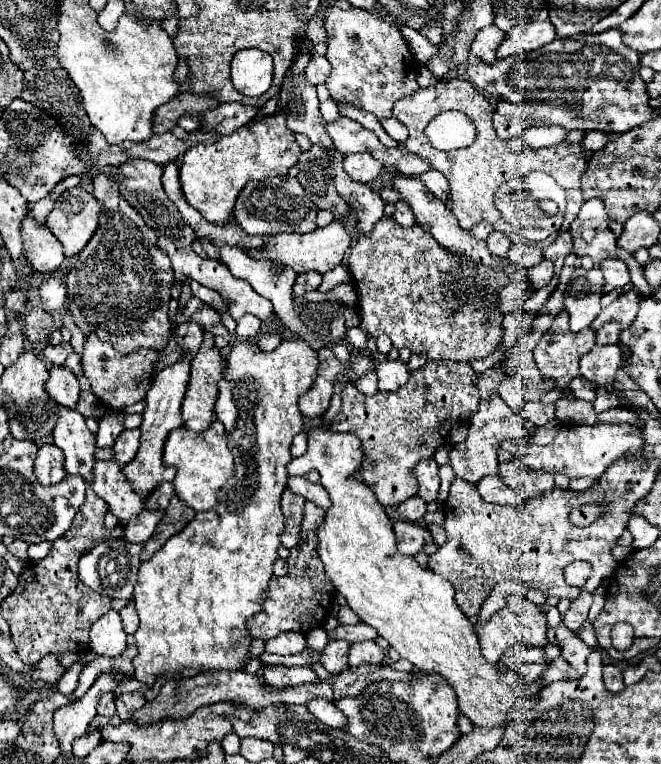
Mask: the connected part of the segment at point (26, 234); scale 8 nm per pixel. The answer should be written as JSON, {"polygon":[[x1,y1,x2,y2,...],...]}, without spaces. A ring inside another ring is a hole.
{"polygon":[[30,211,22,221,22,241,24,257,40,273,54,271,64,259,60,241,52,235,46,223,38,223]]}

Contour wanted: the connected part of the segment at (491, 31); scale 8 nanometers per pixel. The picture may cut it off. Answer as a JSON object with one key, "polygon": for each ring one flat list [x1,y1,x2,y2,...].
{"polygon":[[490,25,488,29,480,29,474,43,470,45,470,51,478,59,482,59,484,63,494,63,496,61,496,49,500,47,502,41,504,41,504,33,496,25]]}

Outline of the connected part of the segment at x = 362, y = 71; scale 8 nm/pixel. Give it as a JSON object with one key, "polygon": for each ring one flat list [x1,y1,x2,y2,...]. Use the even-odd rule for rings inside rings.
{"polygon":[[336,5,326,11,324,29,328,33,326,59,332,71,326,87,336,103,348,101,362,111,374,113,378,119,392,115,392,105,418,89,416,65,412,53,396,25,382,21,376,13,352,7,348,11]]}

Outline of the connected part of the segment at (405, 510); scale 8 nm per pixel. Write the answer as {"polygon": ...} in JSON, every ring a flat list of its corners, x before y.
{"polygon":[[416,495,416,497,410,497,408,501,404,501,404,503,398,505,398,513,400,513,402,519,416,523,416,521,422,519,424,513,426,513,426,501,420,499,418,495]]}

